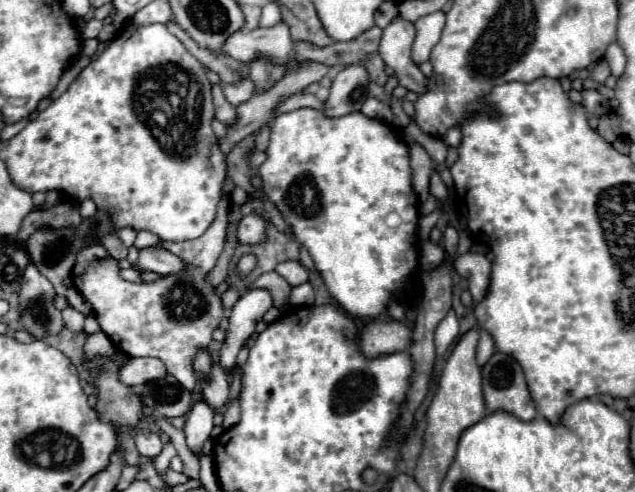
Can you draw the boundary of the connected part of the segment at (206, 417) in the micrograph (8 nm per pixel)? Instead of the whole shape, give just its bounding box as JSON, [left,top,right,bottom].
[185,401,215,457]

